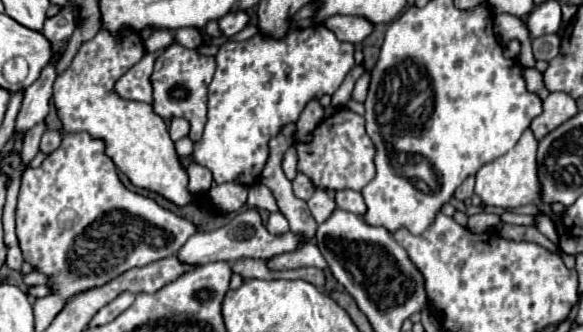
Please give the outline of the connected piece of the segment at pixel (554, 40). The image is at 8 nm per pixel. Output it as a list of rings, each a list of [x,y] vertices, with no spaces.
[[[547,34],[547,36],[539,36],[533,40],[533,56],[537,60],[553,60],[559,54],[559,44],[561,44],[561,36],[559,34]]]

